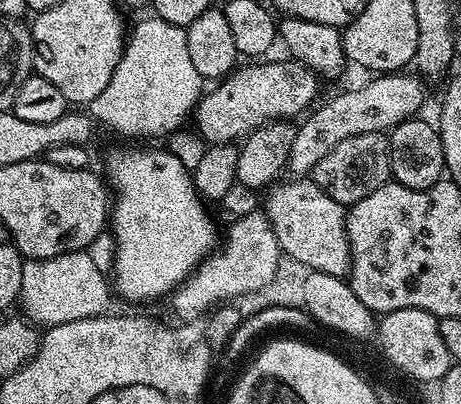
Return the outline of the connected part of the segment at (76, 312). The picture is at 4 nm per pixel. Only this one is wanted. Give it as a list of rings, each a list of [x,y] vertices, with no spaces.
[[[88,250],[70,251],[47,259],[26,260],[22,269],[20,308],[22,314],[39,327],[56,327],[69,321],[106,314],[111,287]]]

